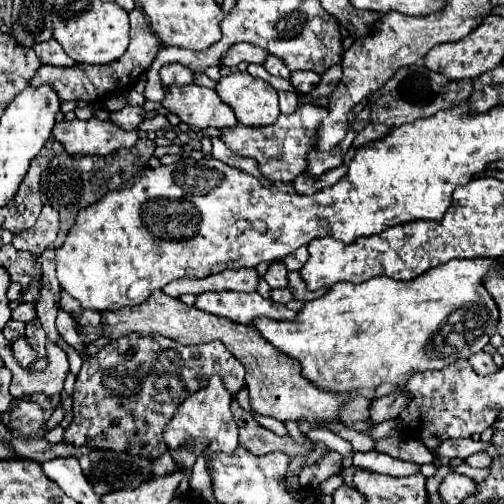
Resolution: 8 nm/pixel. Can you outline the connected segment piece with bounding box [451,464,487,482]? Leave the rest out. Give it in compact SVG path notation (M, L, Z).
M461 464L461 466L451 466L451 470L457 472L457 474L467 476L467 478L471 478L471 480L475 480L475 482L487 478L487 468L463 468L463 464Z

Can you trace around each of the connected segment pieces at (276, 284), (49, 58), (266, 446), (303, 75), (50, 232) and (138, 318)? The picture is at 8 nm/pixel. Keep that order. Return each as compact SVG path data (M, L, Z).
M281 260L271 262L271 266L269 266L269 270L267 270L267 274L263 278L267 280L267 284L271 288L285 288L287 286L287 268L283 266Z
M55 38L47 40L47 42L39 42L33 46L33 50L37 52L41 64L51 64L51 66L75 66L75 62L63 52L63 48L59 46L59 42Z
M235 400L231 404L231 410L235 412L235 422L239 426L239 446L249 450L255 456L263 456L269 452L283 452L289 458L305 456L309 458L315 450L315 444L299 444L289 434L277 436L271 430L263 428L249 412L245 412Z
M291 72L289 82L297 92L307 94L319 84L319 74L315 74L315 72Z
M43 206L41 216L37 218L35 226L17 234L11 244L17 250L27 250L27 252L33 252L33 254L41 254L51 242L55 242L57 230L59 230L57 210L53 210L51 206Z
M161 290L151 292L151 298L147 298L139 306L115 310L115 312L103 312L101 318L103 318L103 336L109 340L123 338L129 332L137 332L139 336L149 336L151 332L155 332L155 334L171 338L179 344L185 344L185 346L221 340L223 346L245 366L245 372L247 372L245 384L249 388L251 408L257 414L271 416L281 422L283 420L299 420L299 418L305 418L313 424L339 422L337 414L339 414L339 408L343 404L345 394L323 392L321 388L315 388L309 380L303 378L299 362L295 362L287 354L275 350L251 326L243 326L243 324L237 324L229 318L201 312L195 306L183 304L179 298L165 296Z

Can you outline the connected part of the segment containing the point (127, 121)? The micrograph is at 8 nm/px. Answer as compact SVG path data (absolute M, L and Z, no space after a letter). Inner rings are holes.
M125 106L119 112L111 112L111 122L121 130L137 130L143 118L145 118L145 110L141 106Z

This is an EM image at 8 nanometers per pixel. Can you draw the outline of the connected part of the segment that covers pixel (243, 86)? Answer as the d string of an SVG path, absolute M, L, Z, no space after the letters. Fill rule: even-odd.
M231 72L215 86L219 98L231 106L239 124L243 126L269 126L277 120L277 90L249 72Z

